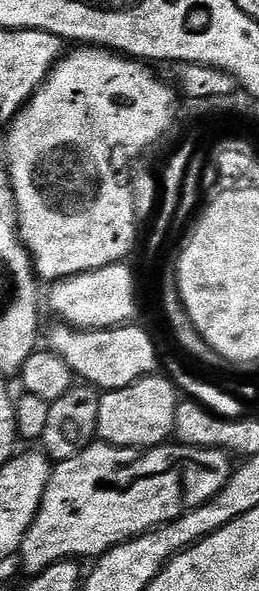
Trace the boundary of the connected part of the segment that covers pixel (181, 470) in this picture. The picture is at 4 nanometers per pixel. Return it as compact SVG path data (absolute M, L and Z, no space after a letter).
M105 443L89 445L84 451L80 451L80 455L76 455L67 461L57 462L51 468L48 487L44 491L44 499L36 511L36 519L32 523L32 527L28 527L28 531L22 540L20 558L22 557L23 567L27 569L28 574L35 575L44 572L50 565L55 565L58 561L83 559L82 557L97 559L102 554L107 553L112 547L122 545L126 541L131 541L133 537L151 533L153 529L159 529L162 525L167 525L176 519L180 519L185 513L198 509L201 505L207 505L230 482L232 474L230 461L232 462L231 454L223 453L220 449L197 449L191 445L179 445L177 443L153 445L150 449L121 449L118 445L107 445Z

